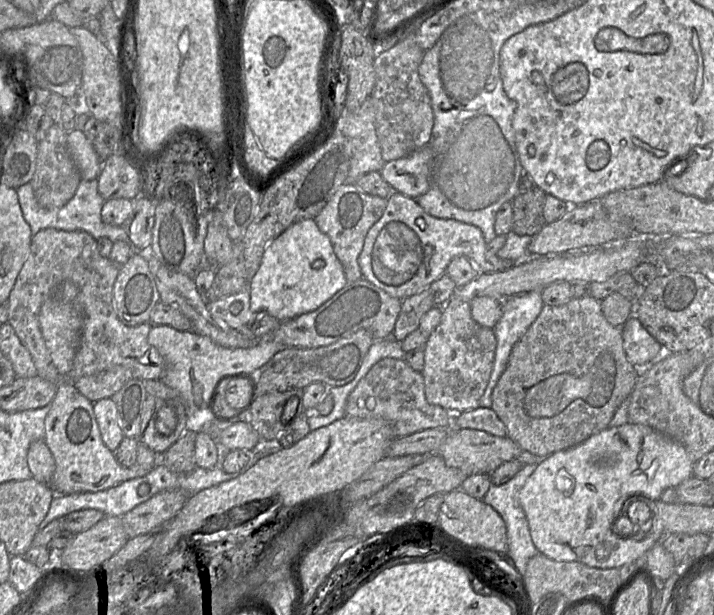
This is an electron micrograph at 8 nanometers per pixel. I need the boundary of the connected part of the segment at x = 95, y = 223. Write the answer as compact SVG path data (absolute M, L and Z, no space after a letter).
M81 179L74 196L67 204L57 209L42 207L35 199L30 182L16 188L16 192L24 219L30 225L32 236L45 228L54 228L63 231L85 231L96 240L106 237L112 242L125 241L131 245L132 254L139 252L122 226L113 226L102 221L101 211L105 200L98 191L98 179L90 181Z

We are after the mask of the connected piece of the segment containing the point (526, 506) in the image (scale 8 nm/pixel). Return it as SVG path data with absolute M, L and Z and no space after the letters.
M626 423L601 430L583 442L541 460L520 489L518 501L528 520L532 541L540 553L555 561L579 562L600 569L620 568L635 562L656 543L662 543L664 536L663 520L657 509L652 516L653 528L646 538L638 541L633 536L615 533L614 521L619 517L624 502L639 495L652 501L659 500L665 489L676 488L693 476L694 463L681 443L649 426Z

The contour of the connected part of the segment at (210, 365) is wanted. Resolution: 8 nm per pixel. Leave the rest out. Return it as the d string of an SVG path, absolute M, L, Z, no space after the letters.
M152 325L148 341L166 362L166 370L160 380L182 394L186 407L200 410L201 414L213 412L217 388L226 375L238 372L257 375L274 354L285 348L272 339L263 339L251 348L224 348L207 336L194 331L178 331L168 325Z

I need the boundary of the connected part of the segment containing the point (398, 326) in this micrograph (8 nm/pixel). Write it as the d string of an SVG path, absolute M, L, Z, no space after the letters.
M430 289L402 300L400 314L395 323L392 338L403 341L411 332L419 329L422 316L435 305Z

